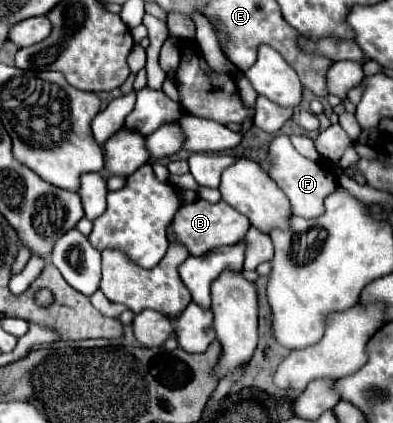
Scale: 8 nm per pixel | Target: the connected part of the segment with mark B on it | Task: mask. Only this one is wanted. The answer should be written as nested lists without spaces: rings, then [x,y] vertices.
[[[198,199],[194,203],[184,203],[178,213],[174,215],[172,221],[172,231],[174,231],[174,239],[178,243],[182,243],[190,255],[198,257],[208,253],[210,249],[216,247],[224,247],[224,245],[234,245],[236,241],[242,241],[246,237],[246,231],[250,229],[250,221],[248,217],[244,217],[242,213],[234,211],[228,203],[220,201],[216,205]]]

